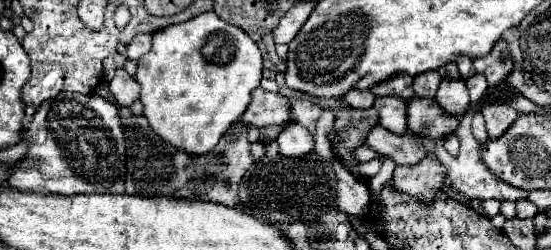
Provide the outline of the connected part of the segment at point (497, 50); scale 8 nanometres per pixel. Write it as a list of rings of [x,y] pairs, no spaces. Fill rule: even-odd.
[[[500,39],[488,55],[474,59],[474,67],[478,73],[486,75],[490,87],[504,81],[514,69],[514,59],[508,49],[508,43],[504,39]]]

